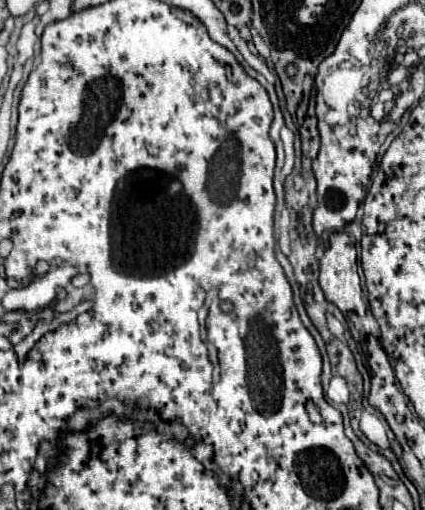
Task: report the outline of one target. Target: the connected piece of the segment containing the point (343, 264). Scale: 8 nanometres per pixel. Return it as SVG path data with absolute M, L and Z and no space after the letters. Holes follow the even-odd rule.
M340 235L338 239L328 239L328 253L320 259L320 285L330 303L334 303L344 315L354 313L359 316L365 315L368 304L365 301L358 271L356 271L356 247L354 239L348 235ZM342 237L342 239L340 239Z

